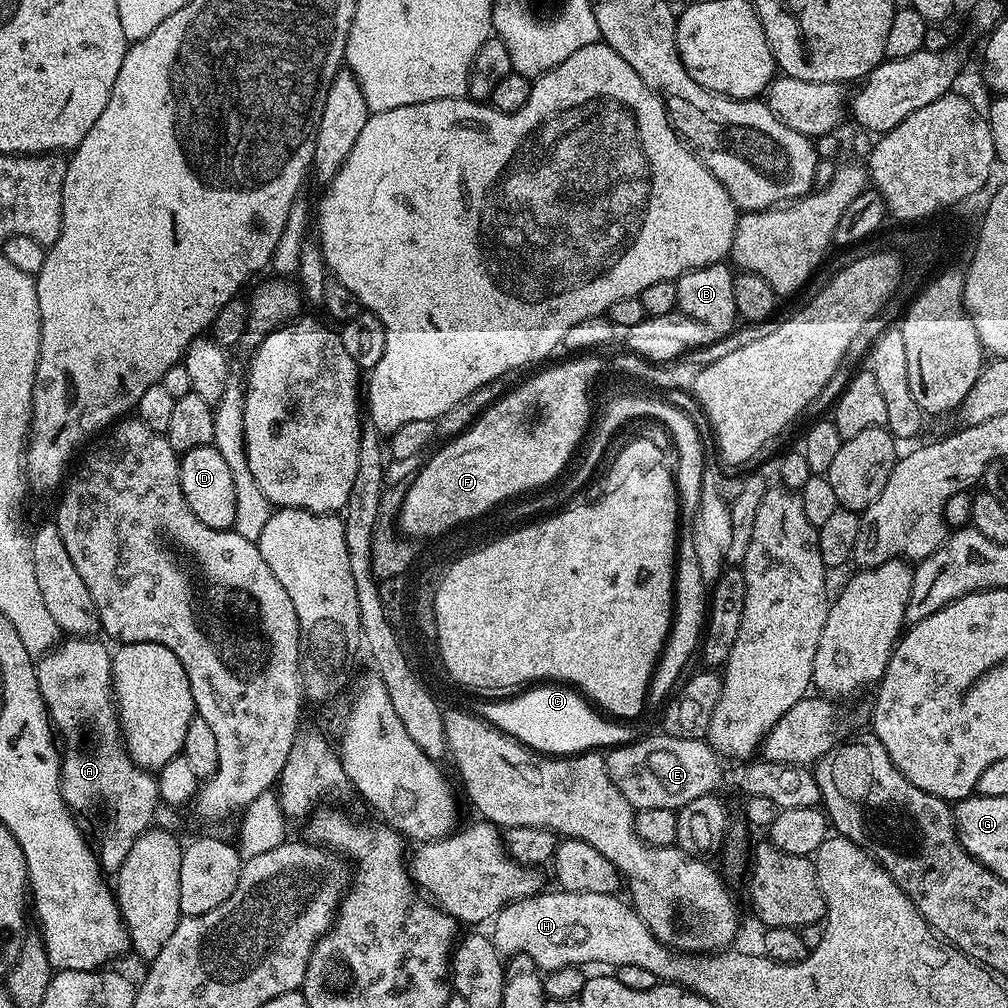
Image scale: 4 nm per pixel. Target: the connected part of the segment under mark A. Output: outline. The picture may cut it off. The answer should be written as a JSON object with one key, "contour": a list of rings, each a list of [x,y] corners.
{"contour":[[[90,636],[61,639],[55,648],[39,657],[35,665],[38,691],[42,694],[42,702],[62,749],[60,793],[73,813],[86,825],[101,868],[105,873],[115,874],[122,862],[126,862],[130,846],[134,846],[142,833],[153,827],[156,804],[161,803],[161,798],[155,775],[149,769],[140,767],[124,746],[120,717],[116,714],[116,701],[112,695],[112,652],[103,642],[103,639]]]}

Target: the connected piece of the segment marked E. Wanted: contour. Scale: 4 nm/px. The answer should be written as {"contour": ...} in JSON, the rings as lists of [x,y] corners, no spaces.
{"contour":[[[665,732],[646,737],[617,745],[605,755],[611,781],[635,811],[670,809],[677,812],[696,798],[722,790],[769,798],[780,810],[815,808],[821,803],[815,773],[805,765],[769,760],[735,762],[716,752],[705,739],[674,738]]]}

